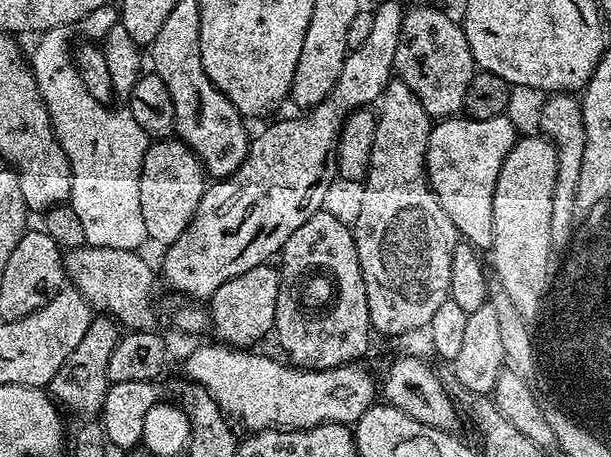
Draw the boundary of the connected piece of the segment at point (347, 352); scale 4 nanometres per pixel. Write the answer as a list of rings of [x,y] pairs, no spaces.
[[[320,210],[290,235],[282,258],[277,264],[279,293],[273,336],[287,351],[286,359],[304,370],[341,368],[362,361],[359,359],[371,344],[373,329],[354,231]]]

